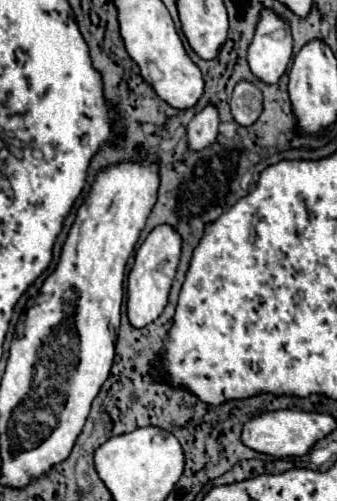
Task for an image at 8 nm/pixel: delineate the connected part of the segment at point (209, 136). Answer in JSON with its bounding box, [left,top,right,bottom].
[187,104,219,150]

